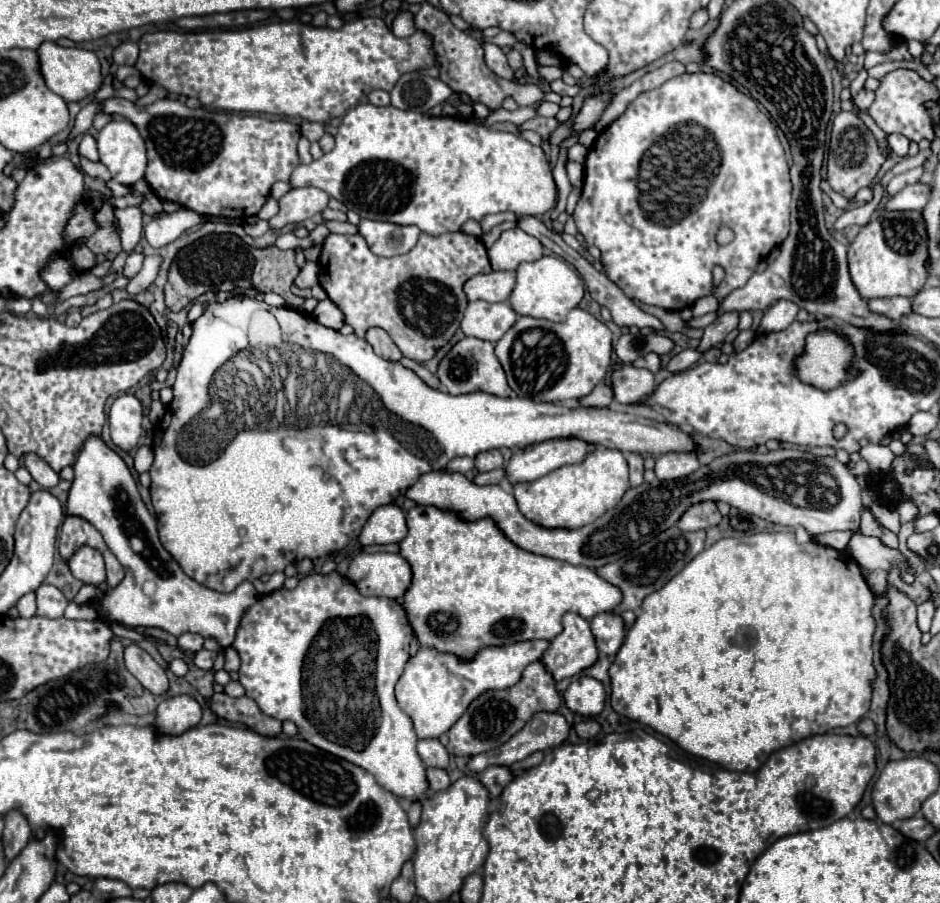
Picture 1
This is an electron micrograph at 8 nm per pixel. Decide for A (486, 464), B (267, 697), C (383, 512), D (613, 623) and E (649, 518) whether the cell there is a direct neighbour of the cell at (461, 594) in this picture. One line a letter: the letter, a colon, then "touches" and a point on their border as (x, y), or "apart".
A: apart
B: touches (406, 617)
C: touches (406, 526)
D: touches (601, 612)
E: touches (506, 536)

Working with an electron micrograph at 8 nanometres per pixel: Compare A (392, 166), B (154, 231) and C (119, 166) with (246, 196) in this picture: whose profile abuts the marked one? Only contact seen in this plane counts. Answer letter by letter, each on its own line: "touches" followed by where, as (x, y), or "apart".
A: touches (292, 171)
B: touches (193, 211)
C: touches (140, 136)

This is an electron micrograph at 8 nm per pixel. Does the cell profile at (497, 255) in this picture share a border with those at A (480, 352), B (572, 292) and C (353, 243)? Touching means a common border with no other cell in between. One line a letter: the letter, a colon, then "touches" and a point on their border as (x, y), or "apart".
A: apart
B: touches (530, 261)
C: touches (488, 257)

